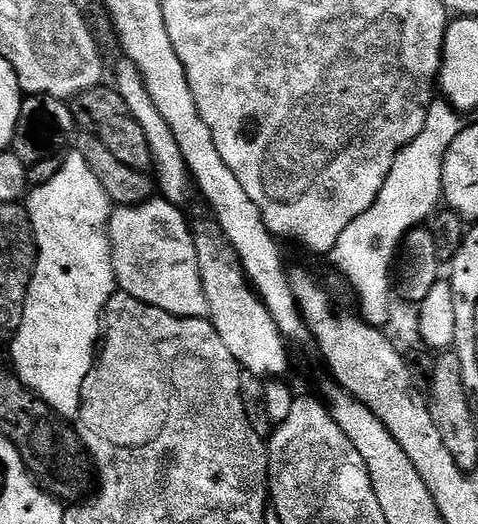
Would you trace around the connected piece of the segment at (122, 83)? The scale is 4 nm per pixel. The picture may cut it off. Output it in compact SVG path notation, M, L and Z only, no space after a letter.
M129 61L122 64L114 71L113 86L124 97L124 105L128 105L132 117L136 117L140 129L144 129L144 137L148 137L148 145L152 153L152 178L160 192L161 198L169 203L182 205L182 202L192 193L192 178L188 165L184 161L184 153L180 153L180 145L176 145L176 137L172 137L172 129L164 121L163 115L156 109L148 85L144 85L144 77L138 72L138 66Z

